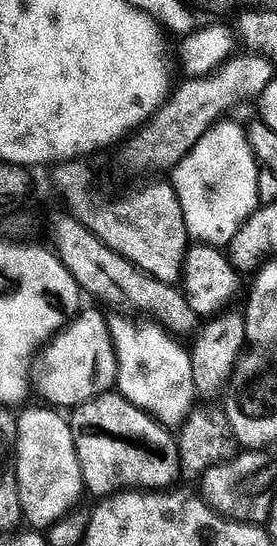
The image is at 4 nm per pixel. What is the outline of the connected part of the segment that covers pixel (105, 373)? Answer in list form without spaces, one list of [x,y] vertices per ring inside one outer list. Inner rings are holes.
[[[83,308],[71,320],[70,324],[46,346],[40,357],[40,373],[42,378],[37,378],[36,389],[42,392],[42,397],[47,406],[57,407],[62,411],[70,411],[79,405],[88,403],[92,399],[111,392],[118,384],[118,356],[114,350],[114,340],[110,334],[110,321],[101,313],[103,310]]]

